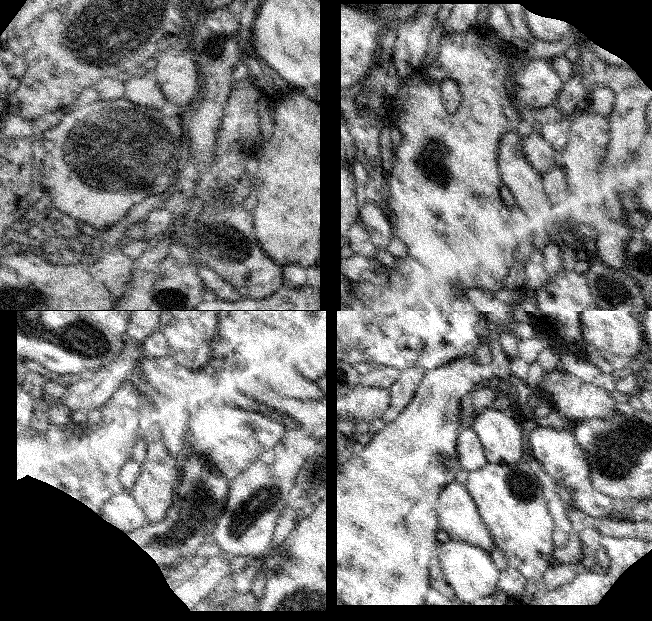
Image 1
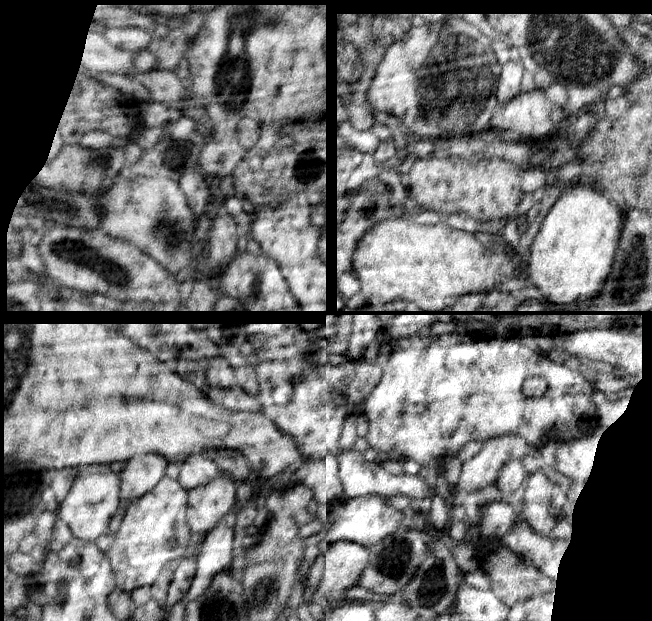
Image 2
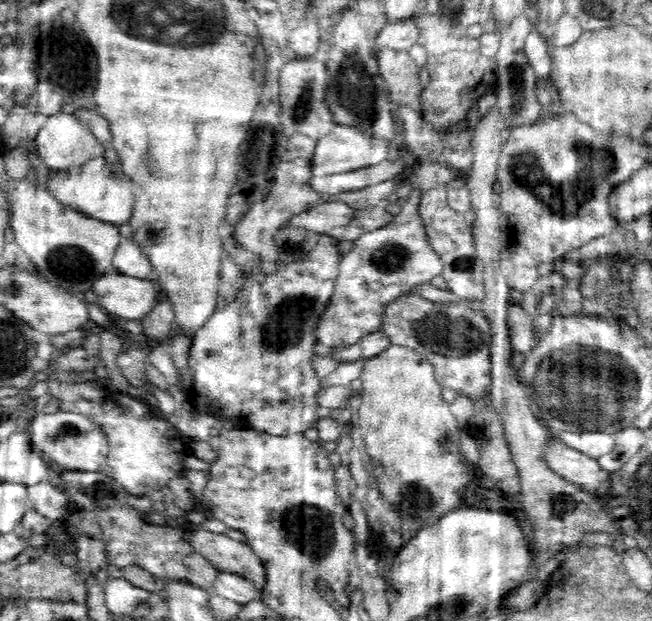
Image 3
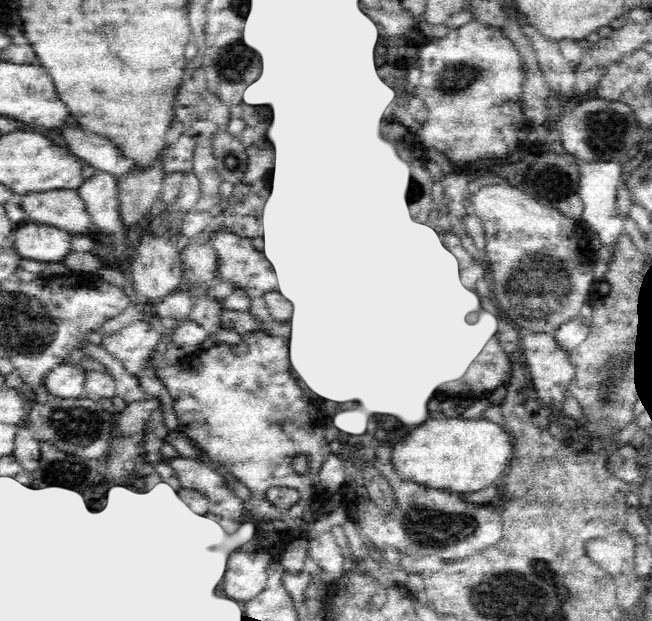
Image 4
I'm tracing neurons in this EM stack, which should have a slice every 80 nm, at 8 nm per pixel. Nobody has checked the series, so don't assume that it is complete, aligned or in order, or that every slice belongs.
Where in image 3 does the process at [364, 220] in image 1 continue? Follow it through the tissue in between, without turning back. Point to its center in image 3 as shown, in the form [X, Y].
[257, 368]

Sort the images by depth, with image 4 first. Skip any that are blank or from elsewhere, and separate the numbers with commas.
4, 2, 1, 3

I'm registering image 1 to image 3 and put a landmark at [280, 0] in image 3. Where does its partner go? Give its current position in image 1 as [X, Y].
[222, 605]

